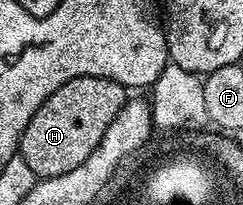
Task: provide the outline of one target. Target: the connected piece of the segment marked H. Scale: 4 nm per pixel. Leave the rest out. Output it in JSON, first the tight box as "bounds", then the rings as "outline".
{"bounds":[18,76,129,180],"outline":[[[97,76],[70,78],[70,82],[58,86],[58,90],[54,90],[54,94],[50,94],[50,98],[46,98],[46,102],[38,106],[34,118],[30,118],[30,126],[26,126],[22,134],[18,155],[25,160],[26,165],[30,166],[37,178],[49,180],[58,178],[58,174],[70,174],[70,170],[82,166],[82,162],[86,162],[86,158],[94,154],[106,130],[110,130],[110,124],[114,122],[114,118],[118,118],[118,114],[129,99],[129,93],[124,85],[110,78]]]}

